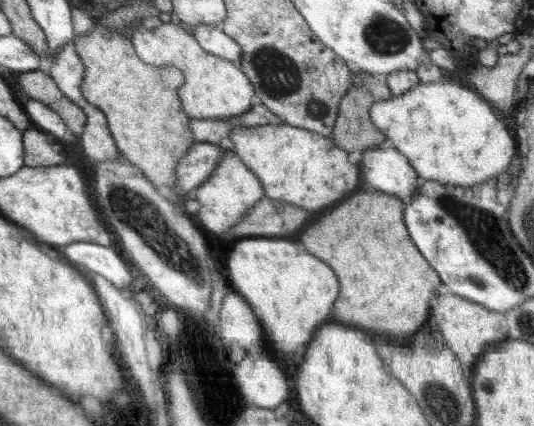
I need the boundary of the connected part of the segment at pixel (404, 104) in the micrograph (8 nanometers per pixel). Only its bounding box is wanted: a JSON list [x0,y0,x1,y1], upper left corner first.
[370,77,517,187]

